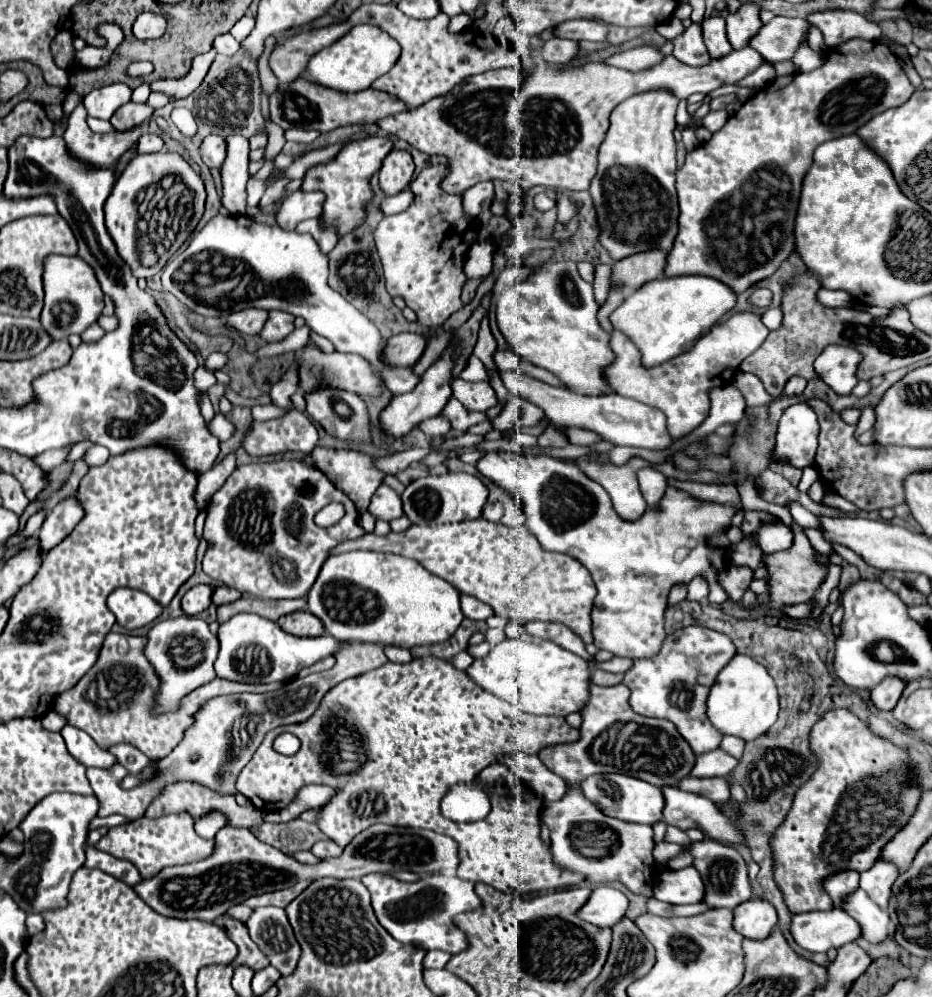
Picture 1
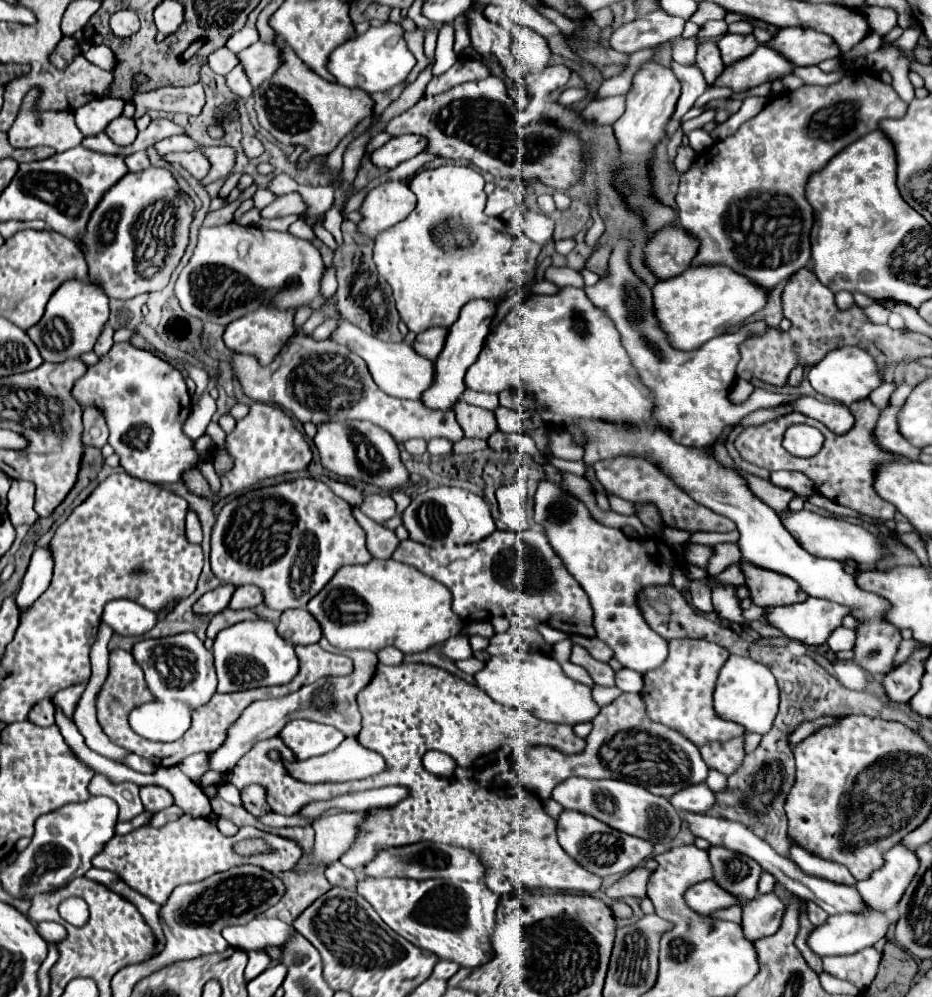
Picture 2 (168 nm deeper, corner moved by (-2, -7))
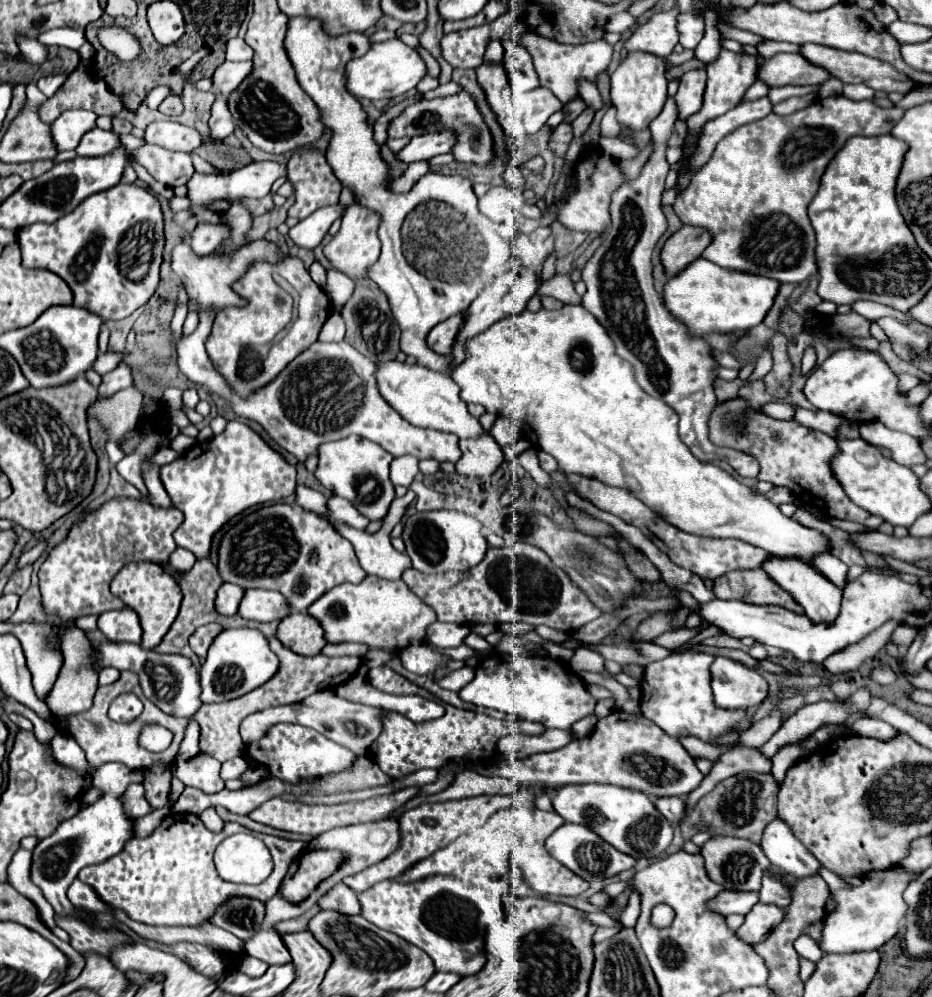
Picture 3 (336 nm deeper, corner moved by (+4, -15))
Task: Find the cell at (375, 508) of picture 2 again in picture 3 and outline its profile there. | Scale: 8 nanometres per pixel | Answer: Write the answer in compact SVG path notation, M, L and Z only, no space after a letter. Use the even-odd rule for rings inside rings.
M334 496L328 500L328 508L330 508L330 514L332 518L340 520L340 522L346 522L358 530L364 530L368 526L368 518L366 516L360 516L360 512L356 512L356 508L352 506L350 500L342 500L340 496Z

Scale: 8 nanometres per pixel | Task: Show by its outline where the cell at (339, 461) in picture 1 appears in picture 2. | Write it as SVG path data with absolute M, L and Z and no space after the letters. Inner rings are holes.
M322 478L328 486L330 486L330 490L336 494L336 496L340 496L342 500L346 500L348 504L354 504L354 506L358 506L360 502L362 502L362 492L358 490L358 488L354 488L354 486L348 486L348 484L342 484L342 482L336 482L336 480L330 480L330 478Z

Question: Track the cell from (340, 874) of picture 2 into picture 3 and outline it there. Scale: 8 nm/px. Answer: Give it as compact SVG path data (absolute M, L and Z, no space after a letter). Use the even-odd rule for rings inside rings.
M336 884L336 888L332 888L332 892L326 892L320 900L318 900L320 908L330 908L330 910L338 910L342 914L360 914L360 904L356 898L356 892L352 892L352 888L348 888L346 884Z

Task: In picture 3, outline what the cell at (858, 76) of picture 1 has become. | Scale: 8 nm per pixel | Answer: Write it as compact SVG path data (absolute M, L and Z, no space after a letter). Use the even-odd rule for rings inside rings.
M830 96L816 100L808 108L796 110L794 114L788 116L772 112L766 118L744 124L726 138L722 138L710 162L692 176L690 184L684 190L680 190L672 208L682 224L704 228L712 234L712 242L704 250L702 258L722 268L766 276L778 280L780 284L804 282L818 270L814 258L816 238L806 208L820 188L820 178L828 162L836 156L844 142L848 142L848 138L856 134L860 136L888 134L902 118L902 114L904 110L900 108L886 110L874 104L872 100L854 102L846 96Z

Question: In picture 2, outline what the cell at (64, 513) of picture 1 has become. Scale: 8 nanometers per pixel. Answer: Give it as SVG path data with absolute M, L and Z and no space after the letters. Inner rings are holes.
M48 546L46 548L38 548L32 554L28 572L26 572L24 580L22 580L22 588L16 594L16 604L18 604L20 612L26 612L38 600L38 596L48 588L50 576L52 576L50 550L48 550Z

